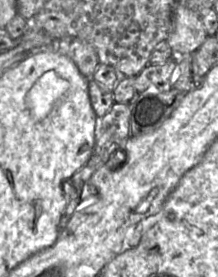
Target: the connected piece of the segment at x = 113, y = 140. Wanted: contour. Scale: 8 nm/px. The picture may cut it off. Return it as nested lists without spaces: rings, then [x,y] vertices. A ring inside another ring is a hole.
[[[114,103],[110,111],[98,118],[95,128],[94,154],[104,165],[113,152],[124,149],[130,137],[130,105]]]

